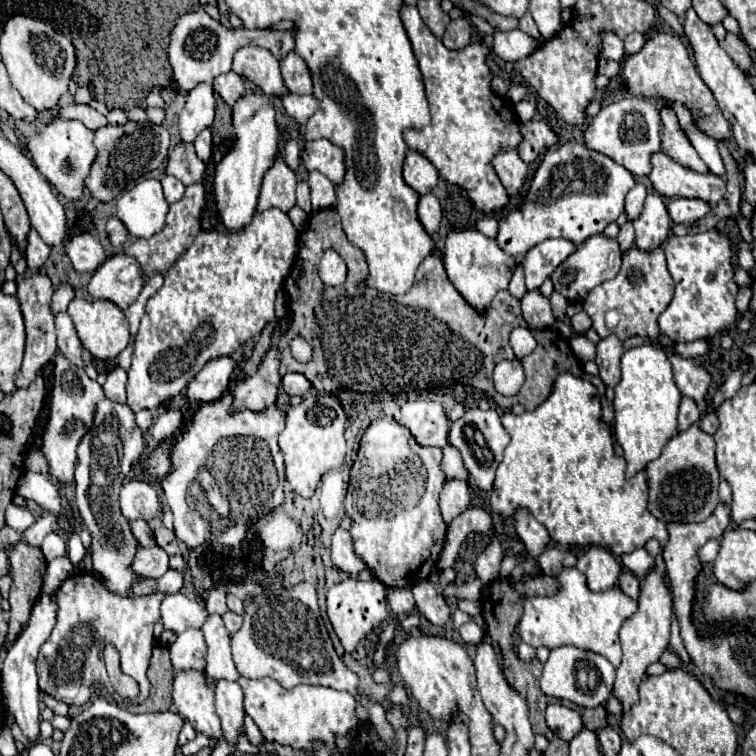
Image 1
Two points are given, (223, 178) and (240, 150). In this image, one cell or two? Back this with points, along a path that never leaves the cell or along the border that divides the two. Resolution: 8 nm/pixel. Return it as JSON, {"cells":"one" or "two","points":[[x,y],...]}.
{"cells":"one","points":[[230,164]]}

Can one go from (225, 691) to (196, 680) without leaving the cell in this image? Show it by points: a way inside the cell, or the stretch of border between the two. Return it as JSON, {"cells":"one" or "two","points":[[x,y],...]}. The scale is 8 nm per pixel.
{"cells":"two","points":[[214,684],[214,704],[216,712],[220,717],[223,737]]}

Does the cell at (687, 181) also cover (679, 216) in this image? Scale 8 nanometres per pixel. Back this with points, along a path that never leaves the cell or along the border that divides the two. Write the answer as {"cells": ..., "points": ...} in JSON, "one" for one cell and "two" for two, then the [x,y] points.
{"cells":"two","points":[[667,200],[675,197],[691,199],[697,198],[698,200],[703,200],[704,202],[707,202],[711,205]]}

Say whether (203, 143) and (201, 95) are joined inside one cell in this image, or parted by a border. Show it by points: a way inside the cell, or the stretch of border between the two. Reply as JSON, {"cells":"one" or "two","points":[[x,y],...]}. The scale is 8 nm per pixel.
{"cells":"two","points":[[194,143],[196,136],[199,136],[200,132],[204,130],[204,128],[211,127]]}

